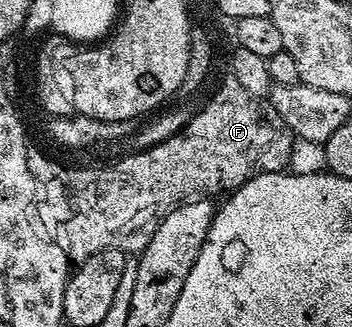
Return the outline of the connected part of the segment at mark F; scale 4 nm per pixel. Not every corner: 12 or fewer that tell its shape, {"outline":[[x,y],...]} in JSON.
{"outline":[[224,86],[91,170],[33,162],[69,263],[139,252],[182,202],[288,166],[271,101]]}

